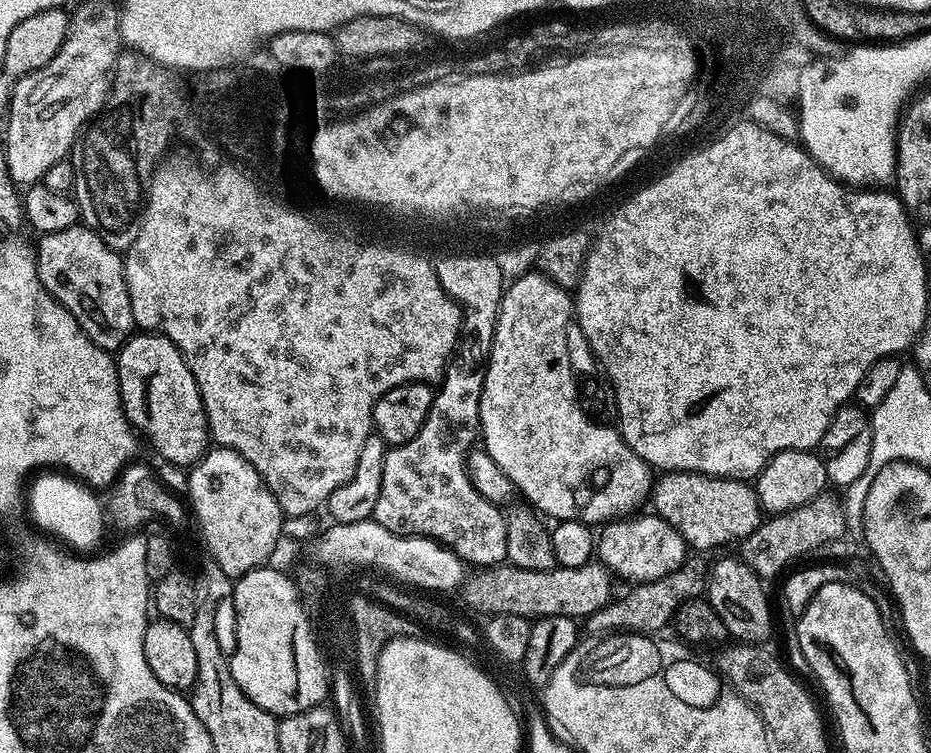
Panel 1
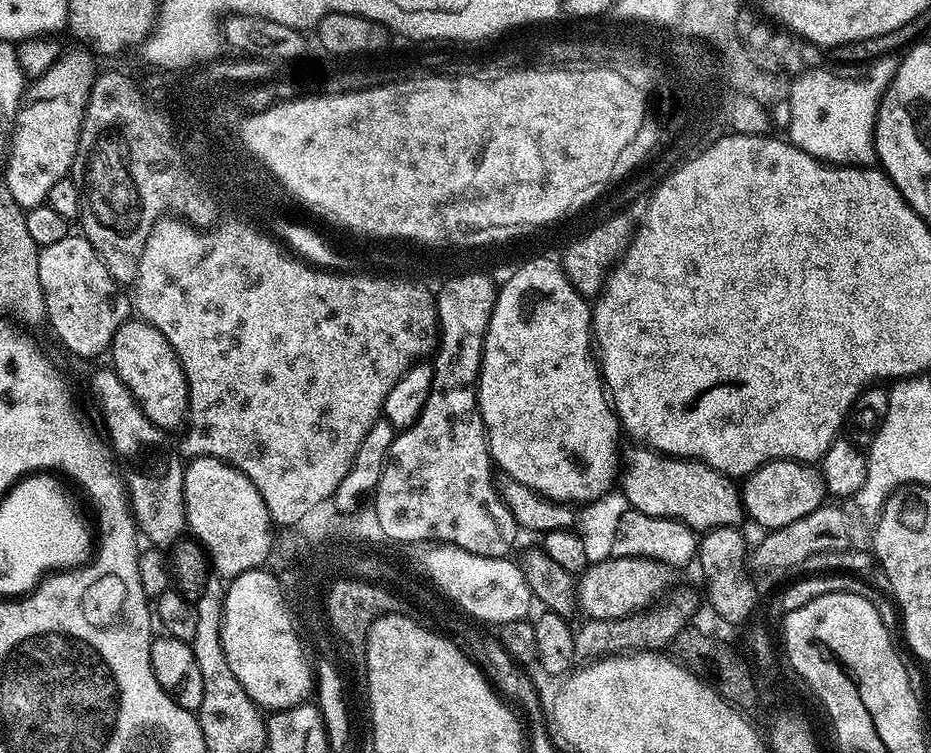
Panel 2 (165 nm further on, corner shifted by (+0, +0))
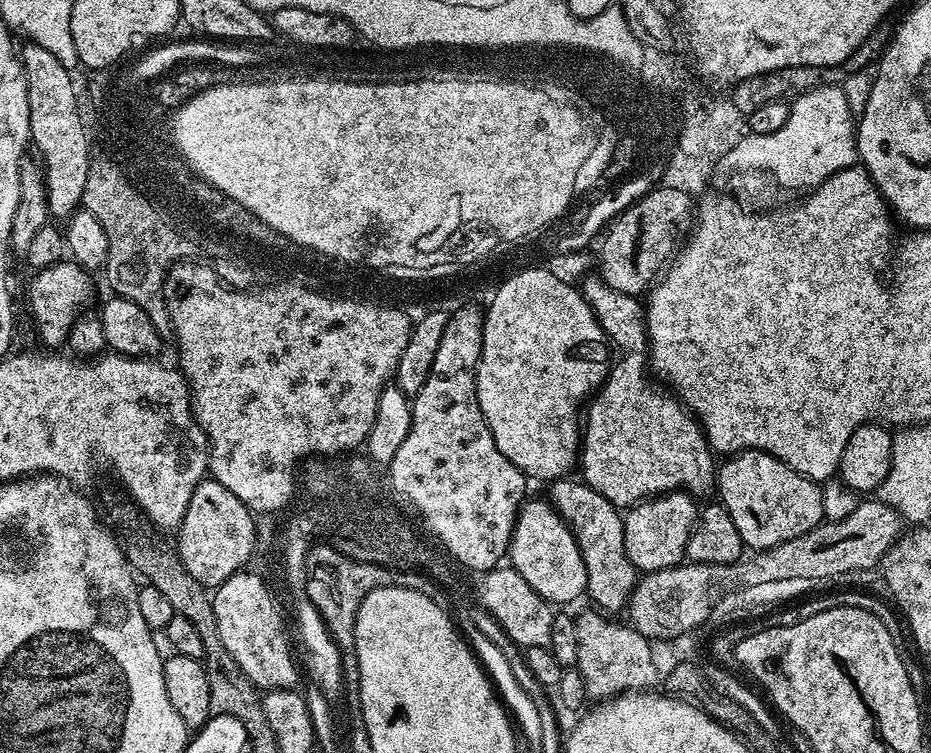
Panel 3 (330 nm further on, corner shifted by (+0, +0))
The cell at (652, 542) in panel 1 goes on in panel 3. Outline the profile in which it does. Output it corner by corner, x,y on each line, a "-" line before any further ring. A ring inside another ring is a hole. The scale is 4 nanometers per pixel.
666,492
662,496
645,498
623,513
624,541
630,562
641,573
675,568
685,559
688,539
696,525
698,504
687,492

